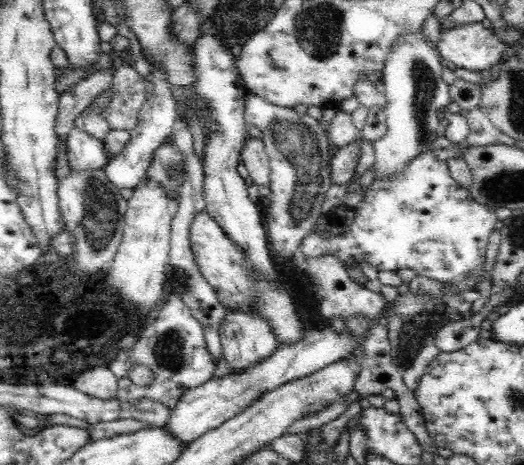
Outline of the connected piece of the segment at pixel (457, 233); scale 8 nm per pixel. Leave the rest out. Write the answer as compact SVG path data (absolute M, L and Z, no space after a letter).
M433 151L417 154L409 164L399 168L399 173L389 181L374 180L366 190L363 200L354 206L354 220L349 231L326 236L314 230L303 238L301 250L305 256L315 258L323 253L335 255L343 262L353 258L360 264L368 262L380 270L412 268L417 275L433 278L439 282L453 282L464 274L475 270L485 262L487 243L491 232L495 230L498 218L495 208L481 206L452 177L445 160L438 160Z

